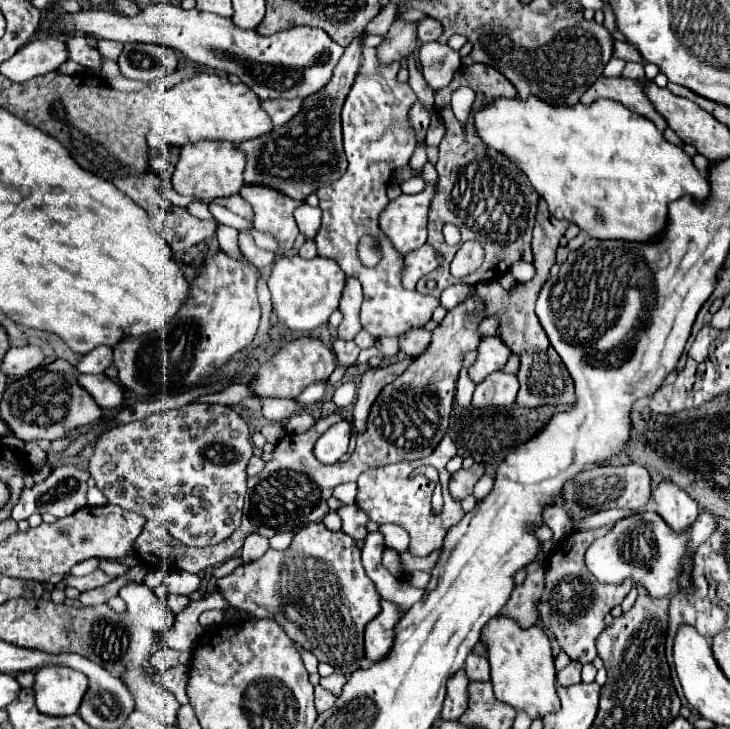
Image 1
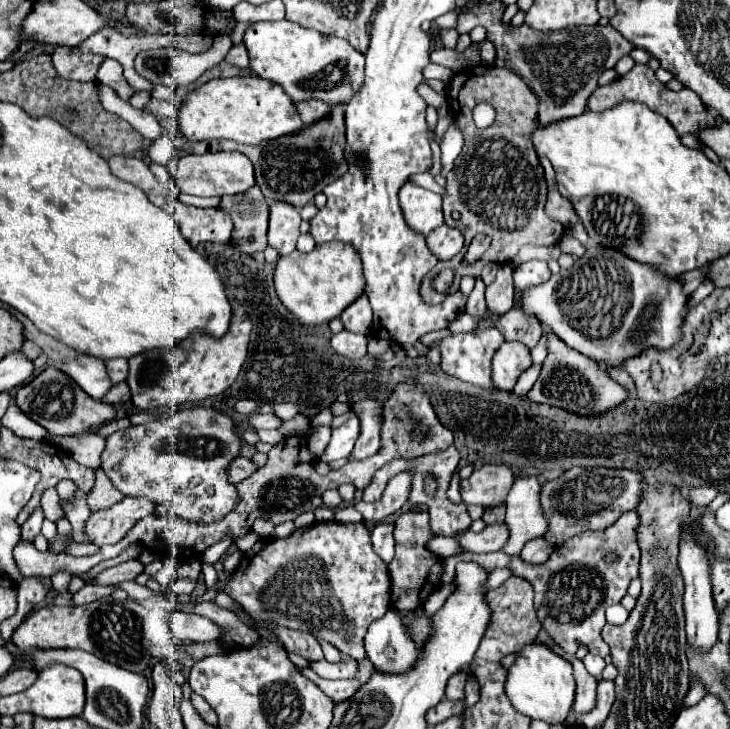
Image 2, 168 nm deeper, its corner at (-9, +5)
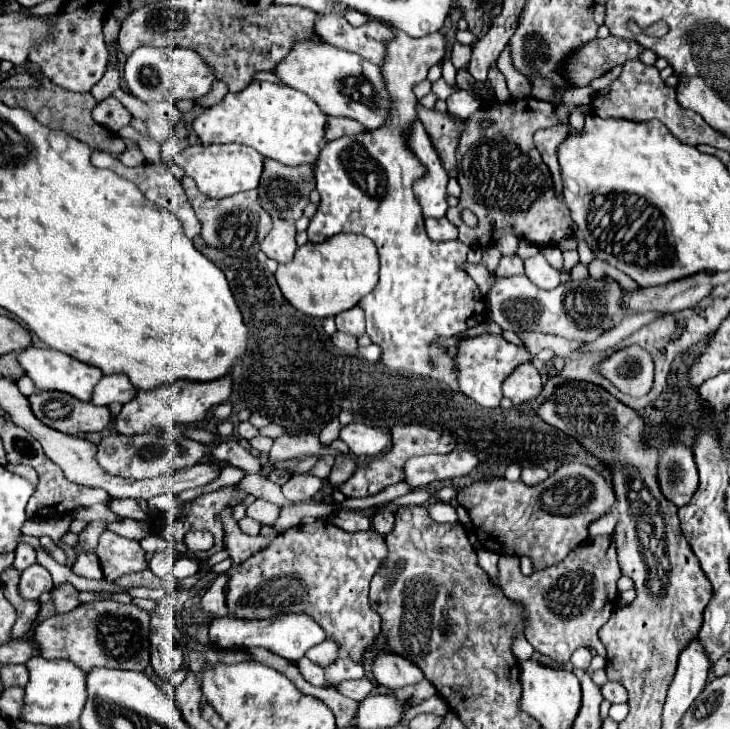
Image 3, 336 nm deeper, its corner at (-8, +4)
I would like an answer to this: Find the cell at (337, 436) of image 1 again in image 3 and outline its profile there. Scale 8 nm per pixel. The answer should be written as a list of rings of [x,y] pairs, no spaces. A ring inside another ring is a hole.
[[[348,423],[340,429],[340,439],[350,447],[354,455],[378,455],[390,445],[390,435],[378,427],[368,427],[362,423]]]

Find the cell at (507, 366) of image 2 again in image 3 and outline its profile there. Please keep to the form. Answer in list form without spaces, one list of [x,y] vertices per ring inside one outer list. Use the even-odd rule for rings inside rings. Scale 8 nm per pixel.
[[[532,361],[516,367],[514,375],[508,375],[508,379],[504,379],[502,391],[504,391],[504,397],[512,399],[514,405],[540,397],[542,395],[542,377],[538,369],[532,365]]]

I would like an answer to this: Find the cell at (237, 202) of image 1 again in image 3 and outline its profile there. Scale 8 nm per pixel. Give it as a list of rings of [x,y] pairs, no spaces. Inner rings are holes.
[[[184,177],[182,179],[184,191],[188,195],[188,201],[192,203],[192,209],[196,217],[202,223],[202,239],[220,251],[224,251],[228,257],[254,257],[260,251],[260,243],[272,229],[272,217],[264,213],[264,209],[258,203],[258,191],[246,191],[246,193],[236,193],[226,199],[210,199],[202,195],[192,179]]]

